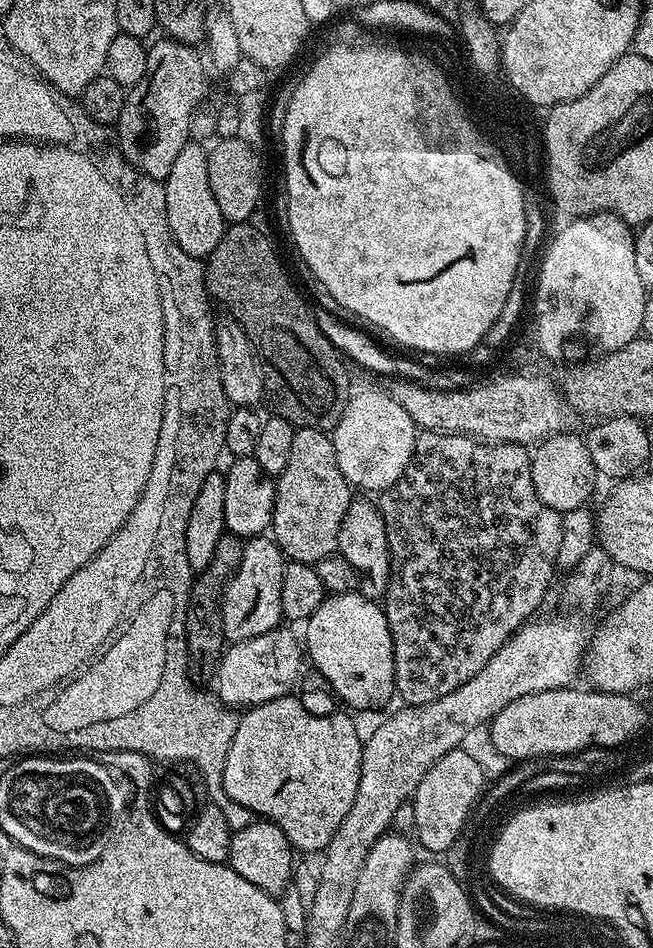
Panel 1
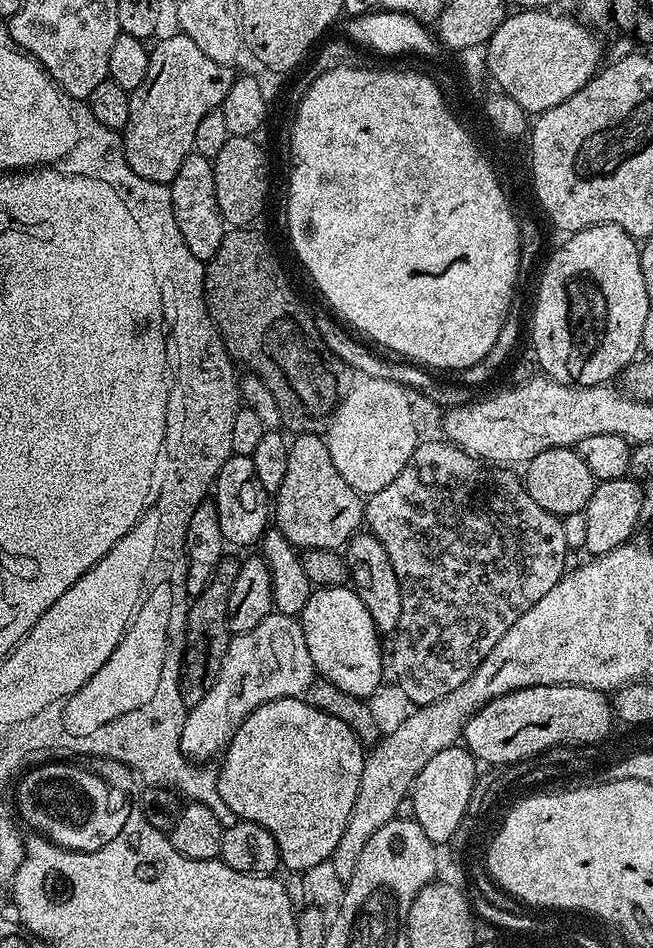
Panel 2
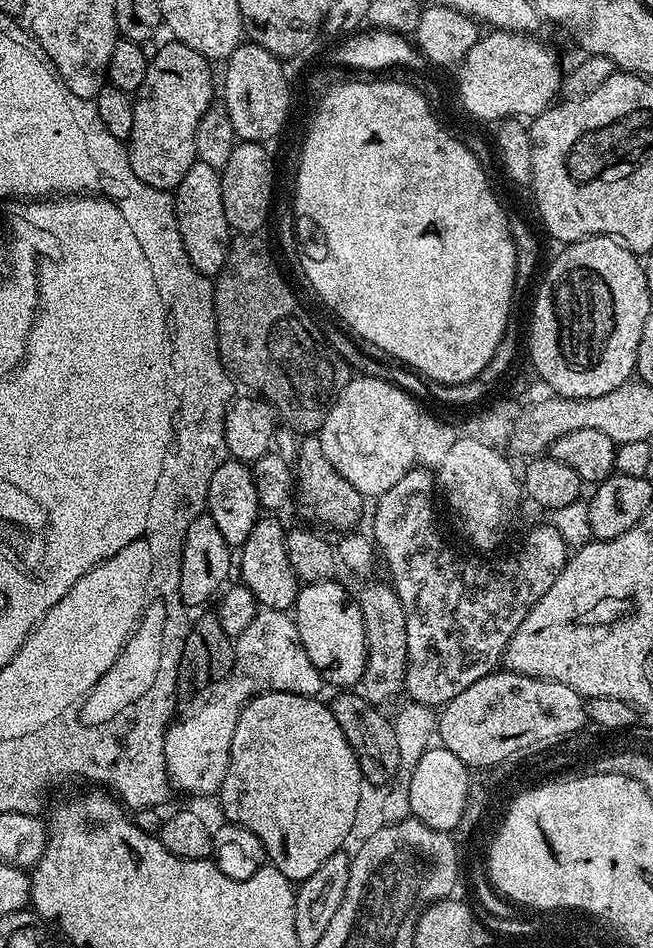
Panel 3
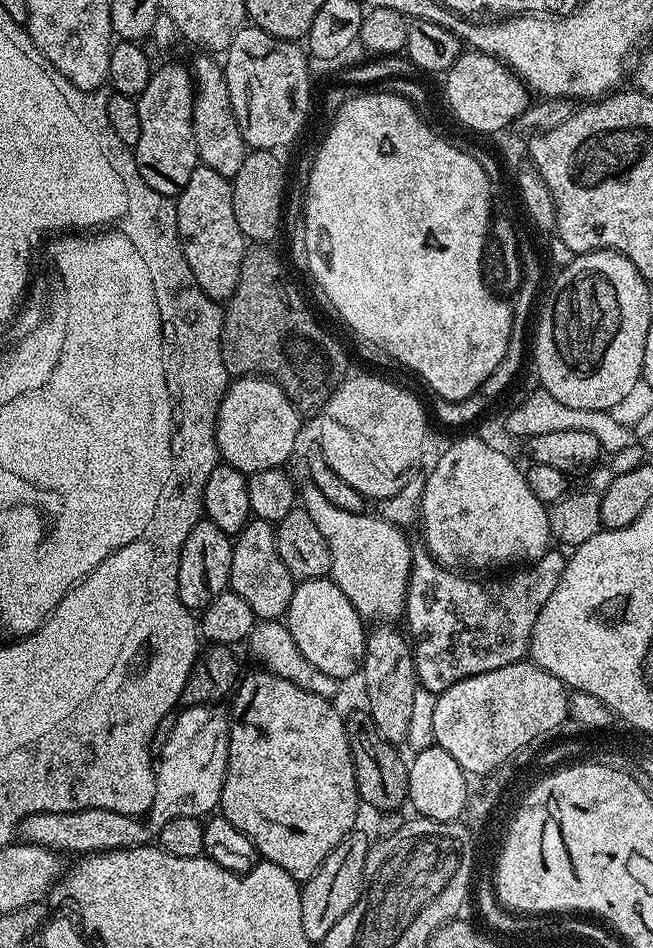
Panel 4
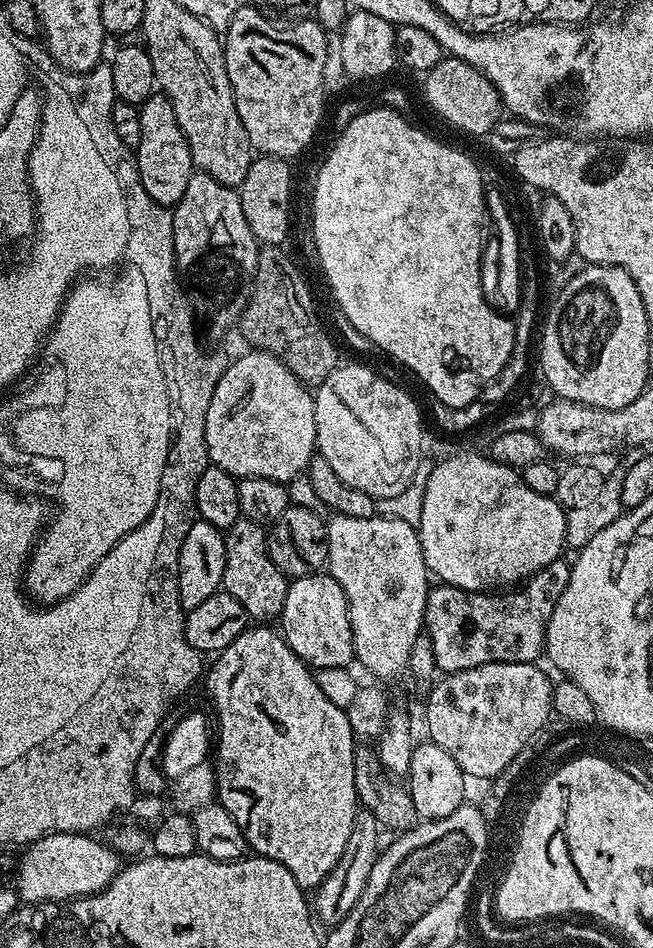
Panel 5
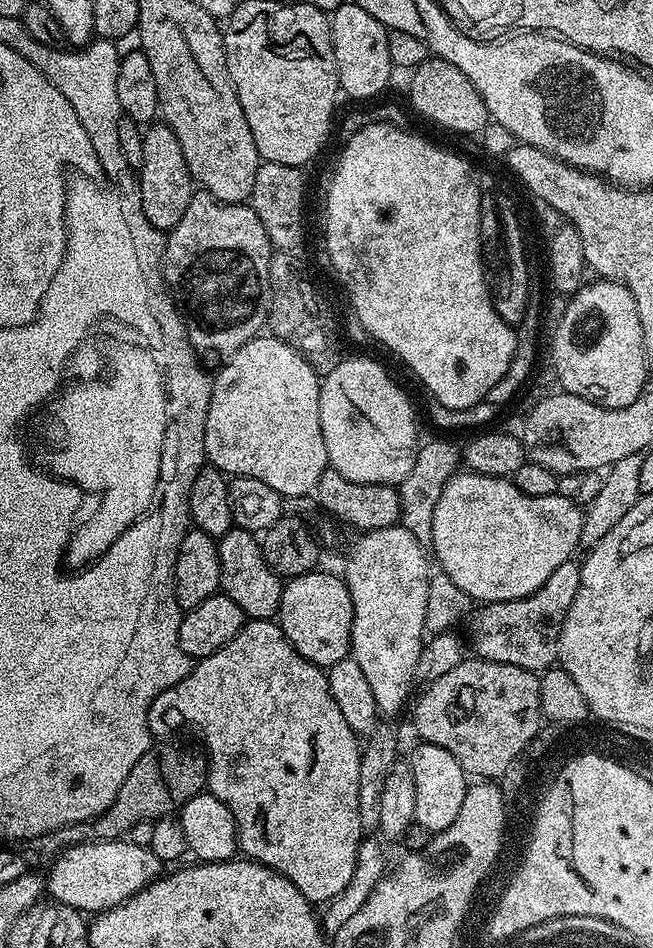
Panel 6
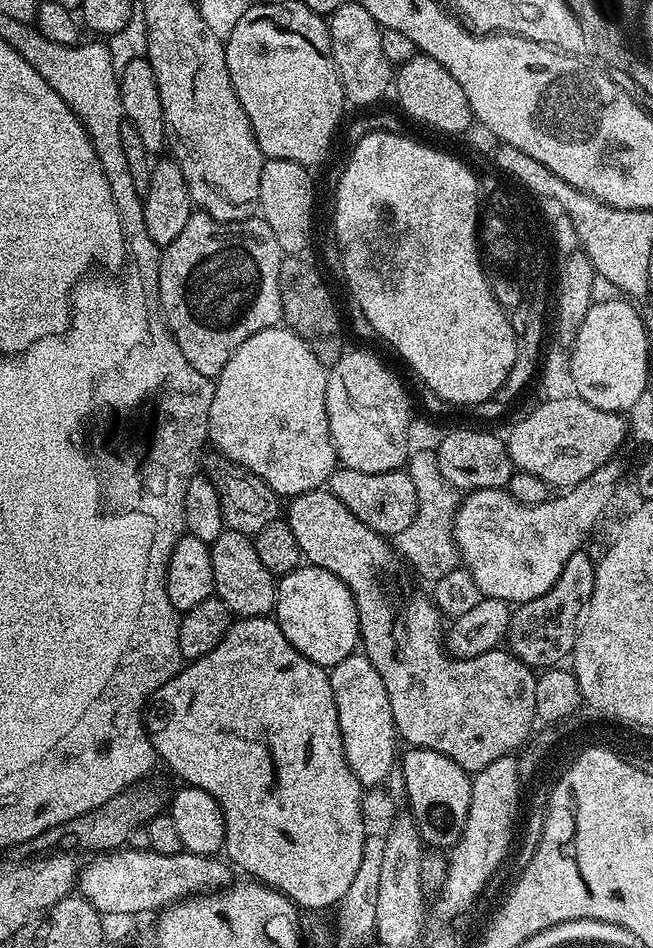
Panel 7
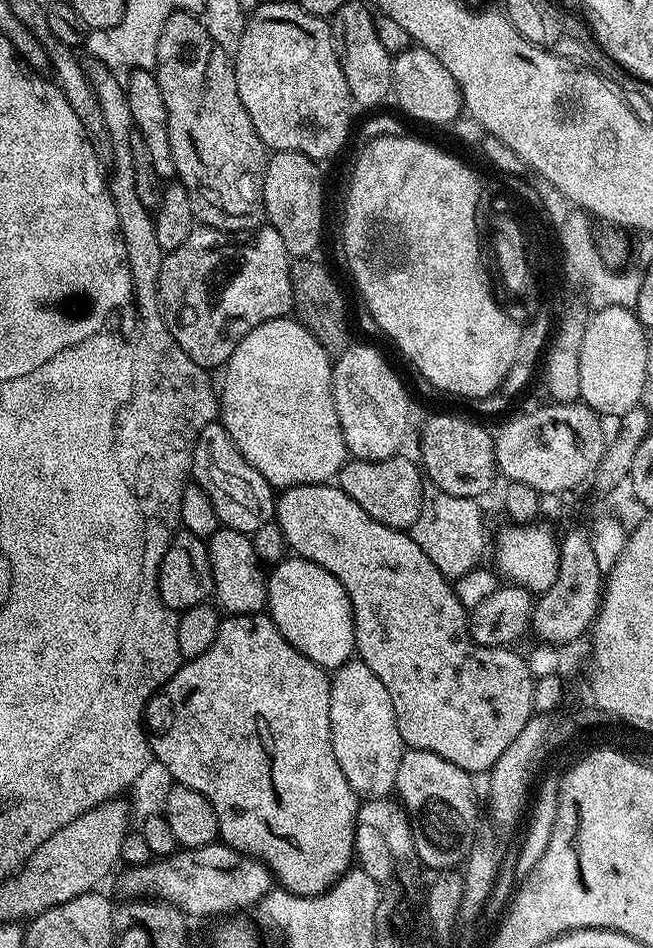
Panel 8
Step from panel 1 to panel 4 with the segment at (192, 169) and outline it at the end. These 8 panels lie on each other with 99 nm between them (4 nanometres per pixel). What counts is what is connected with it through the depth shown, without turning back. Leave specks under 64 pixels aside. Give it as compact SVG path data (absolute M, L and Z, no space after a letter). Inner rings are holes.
M197 166L190 174L190 182L175 197L178 214L178 234L180 245L186 254L186 262L202 290L217 302L227 302L234 294L240 277L242 258L246 251L246 241L238 222L234 218L234 198L232 181L227 176Z

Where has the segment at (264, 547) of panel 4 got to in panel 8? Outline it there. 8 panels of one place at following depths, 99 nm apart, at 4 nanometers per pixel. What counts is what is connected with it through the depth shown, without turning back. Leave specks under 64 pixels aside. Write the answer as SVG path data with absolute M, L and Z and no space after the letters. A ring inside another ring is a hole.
M222 526L214 535L208 537L206 543L212 567L212 587L219 607L225 613L237 616L263 613L268 607L268 577L265 565L258 558L258 554L254 554L251 535Z

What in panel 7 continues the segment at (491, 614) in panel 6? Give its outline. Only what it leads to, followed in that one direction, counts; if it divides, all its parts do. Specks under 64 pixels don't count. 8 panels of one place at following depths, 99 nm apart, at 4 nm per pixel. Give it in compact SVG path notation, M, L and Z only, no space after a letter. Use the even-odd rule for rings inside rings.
M581 550L570 554L566 566L562 566L562 574L558 582L554 582L554 586L546 590L546 594L519 605L508 622L507 651L533 670L559 665L563 661L560 659L563 656L565 659L572 651L578 625L594 588L596 560L588 557L586 553L587 551Z

